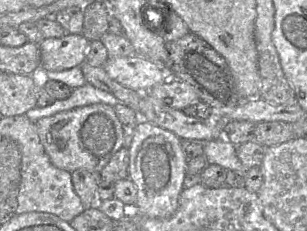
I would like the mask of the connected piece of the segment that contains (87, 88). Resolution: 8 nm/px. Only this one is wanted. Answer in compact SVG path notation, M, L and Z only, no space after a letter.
M89 83L75 88L68 99L55 100L47 107L36 106L27 112L27 117L34 123L44 117L50 117L57 113L73 110L76 108L92 105L107 104L112 107L120 102L112 94L100 90Z

